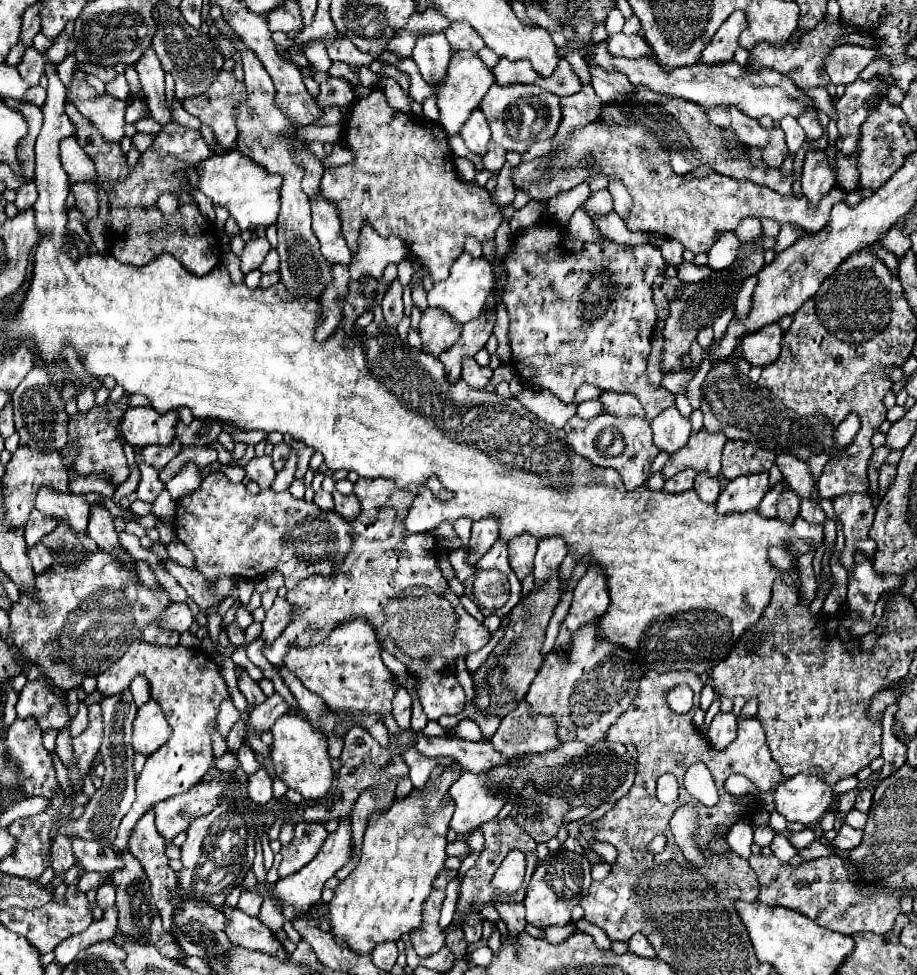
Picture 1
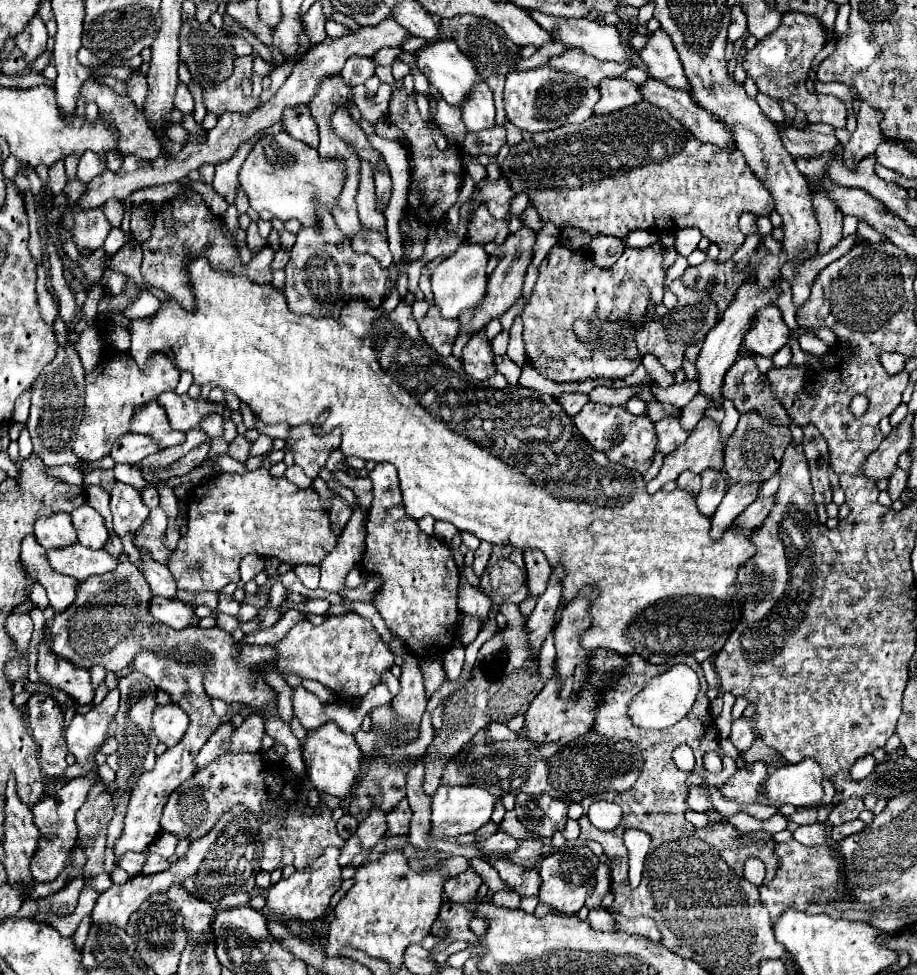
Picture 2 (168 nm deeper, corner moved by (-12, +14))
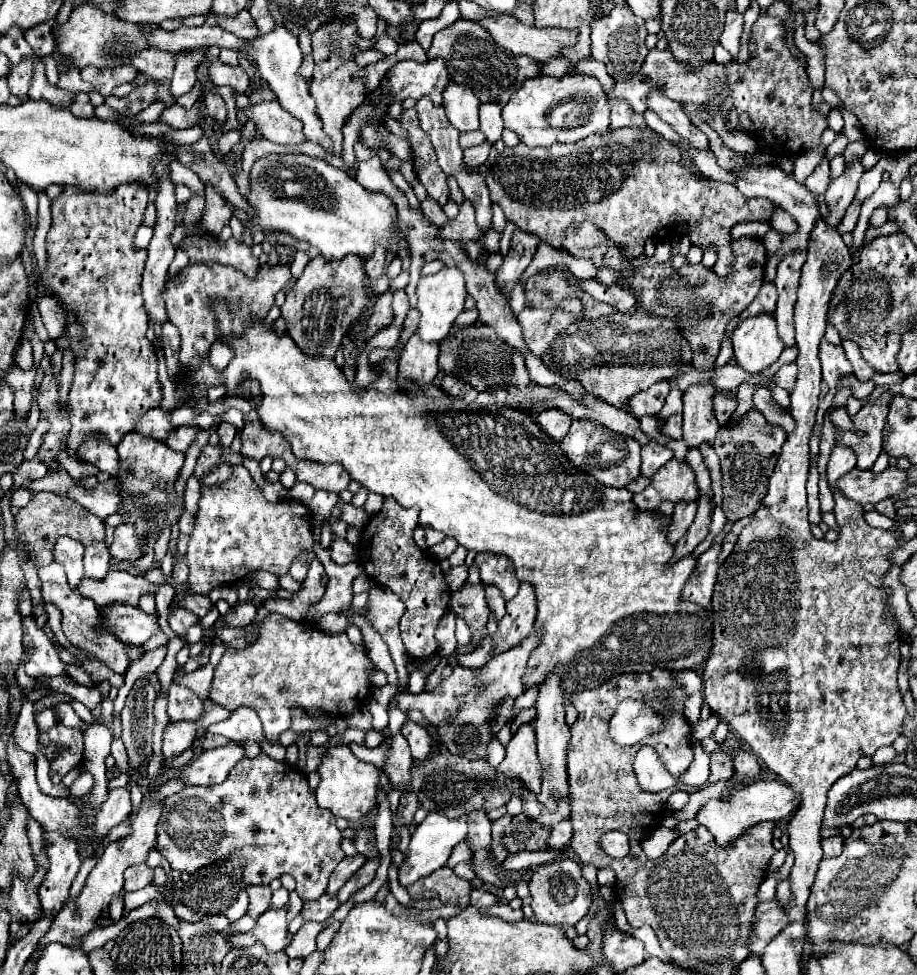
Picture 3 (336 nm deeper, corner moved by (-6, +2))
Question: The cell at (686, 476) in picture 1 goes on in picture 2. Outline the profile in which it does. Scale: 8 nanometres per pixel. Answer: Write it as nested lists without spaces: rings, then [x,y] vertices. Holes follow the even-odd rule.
[[[684,471],[684,473],[680,473],[680,477],[678,477],[678,487],[684,487],[684,489],[688,489],[688,491],[694,491],[694,495],[700,491],[700,483],[702,483],[702,479],[700,479],[700,475],[698,473],[694,473],[694,471]]]

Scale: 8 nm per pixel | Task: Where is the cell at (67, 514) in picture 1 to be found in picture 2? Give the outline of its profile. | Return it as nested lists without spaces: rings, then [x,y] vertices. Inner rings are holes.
[[[80,505],[72,513],[72,523],[78,531],[78,541],[92,549],[102,549],[108,539],[108,529],[104,525],[104,517],[90,505]]]

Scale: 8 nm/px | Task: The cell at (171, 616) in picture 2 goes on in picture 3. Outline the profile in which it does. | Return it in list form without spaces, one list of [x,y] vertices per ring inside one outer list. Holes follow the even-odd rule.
[[[114,605],[114,609],[100,607],[100,615],[110,633],[126,645],[144,645],[148,637],[160,631],[158,617],[144,613],[140,607],[138,609],[130,609],[130,605]]]

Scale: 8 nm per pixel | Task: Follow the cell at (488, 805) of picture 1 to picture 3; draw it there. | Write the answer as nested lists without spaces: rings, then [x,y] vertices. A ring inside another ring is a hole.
[[[430,813],[418,827],[416,831],[412,833],[412,839],[410,839],[410,845],[404,853],[404,861],[402,865],[398,867],[398,881],[402,887],[410,887],[412,883],[416,883],[418,879],[434,873],[436,869],[444,867],[448,857],[450,857],[450,851],[454,845],[458,845],[460,841],[464,841],[468,835],[468,825],[466,825],[466,815],[462,815],[460,819],[448,819],[448,817],[442,817],[442,813]]]

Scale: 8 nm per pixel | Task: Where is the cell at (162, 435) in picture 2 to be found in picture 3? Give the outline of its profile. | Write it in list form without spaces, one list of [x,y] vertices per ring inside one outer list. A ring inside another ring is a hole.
[[[136,433],[122,437],[116,451],[120,457],[120,471],[116,475],[116,481],[122,497],[118,515],[124,517],[124,523],[136,527],[136,535],[142,541],[146,541],[150,535],[158,537],[164,527],[176,525],[184,513],[184,499],[180,499],[174,489],[174,483],[184,465],[184,453],[168,449],[162,441],[138,437]]]

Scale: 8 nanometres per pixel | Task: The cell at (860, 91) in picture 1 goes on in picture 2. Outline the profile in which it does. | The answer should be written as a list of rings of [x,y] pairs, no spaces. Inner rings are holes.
[[[862,101],[858,111],[858,127],[852,133],[848,145],[844,145],[844,159],[848,167],[854,167],[856,161],[860,161],[862,157],[876,153],[876,147],[884,141],[880,121],[882,113]]]

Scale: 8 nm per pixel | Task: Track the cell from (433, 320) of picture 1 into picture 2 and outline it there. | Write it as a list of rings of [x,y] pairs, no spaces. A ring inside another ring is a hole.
[[[432,305],[430,311],[426,313],[426,317],[422,321],[418,321],[418,329],[420,329],[422,337],[428,341],[428,345],[432,345],[432,349],[436,349],[440,355],[448,357],[452,353],[452,345],[458,337],[460,321],[444,319],[440,315],[440,309],[436,309],[436,305]]]

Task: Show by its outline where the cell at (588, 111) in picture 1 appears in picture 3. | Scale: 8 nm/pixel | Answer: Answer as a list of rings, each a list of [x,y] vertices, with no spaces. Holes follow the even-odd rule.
[[[610,99],[610,121],[612,121],[612,129],[618,127],[636,127],[636,129],[644,129],[646,121],[642,115],[634,113],[630,109],[630,105],[626,105],[626,101],[622,99]]]

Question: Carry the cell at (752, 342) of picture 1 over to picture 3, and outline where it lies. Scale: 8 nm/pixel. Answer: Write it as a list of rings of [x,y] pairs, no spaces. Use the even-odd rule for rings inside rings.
[[[760,313],[744,319],[732,333],[736,365],[748,373],[760,373],[770,367],[782,353],[774,315]]]

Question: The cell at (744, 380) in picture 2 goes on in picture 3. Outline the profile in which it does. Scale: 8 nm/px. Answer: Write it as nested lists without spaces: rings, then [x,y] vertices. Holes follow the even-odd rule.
[[[722,393],[722,397],[716,397],[714,399],[714,417],[716,417],[716,421],[720,425],[726,425],[730,421],[732,413],[736,411],[736,407],[738,407],[736,397],[726,395],[726,393]]]

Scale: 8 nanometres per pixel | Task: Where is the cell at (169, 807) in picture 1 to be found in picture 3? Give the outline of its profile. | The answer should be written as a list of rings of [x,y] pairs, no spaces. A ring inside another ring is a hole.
[[[260,753],[254,759],[240,759],[232,767],[228,779],[220,785],[212,785],[206,789],[184,787],[180,793],[166,797],[158,821],[156,849],[170,861],[174,871],[188,875],[196,873],[202,867],[224,863],[228,857],[236,855],[244,861],[242,881],[246,885],[268,885],[272,879],[288,873],[296,879],[296,893],[300,895],[300,899],[312,901],[326,891],[330,873],[346,857],[340,843],[342,833],[336,827],[336,817],[318,807],[314,791],[310,793],[306,775],[286,761],[274,761],[268,755]]]

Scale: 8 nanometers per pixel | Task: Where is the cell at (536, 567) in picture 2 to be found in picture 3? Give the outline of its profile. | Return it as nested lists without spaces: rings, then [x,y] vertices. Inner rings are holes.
[[[522,583],[514,599],[506,603],[506,615],[498,621],[498,631],[492,635],[492,655],[500,655],[520,645],[534,629],[536,597],[534,587]]]

